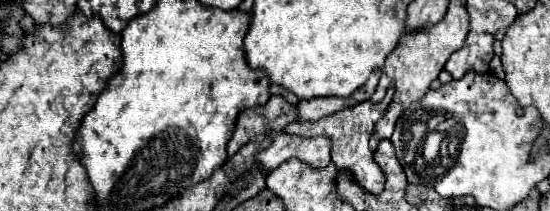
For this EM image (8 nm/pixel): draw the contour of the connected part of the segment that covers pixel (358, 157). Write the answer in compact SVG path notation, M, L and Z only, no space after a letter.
M392 89L390 93L376 105L372 105L370 101L362 101L354 107L348 107L348 109L342 109L334 115L328 115L328 117L322 117L318 121L306 121L304 125L308 127L304 137L314 137L314 135L324 135L328 139L332 139L332 161L336 165L338 171L348 171L350 177L362 187L366 189L368 193L372 195L378 195L382 193L384 189L384 175L380 171L380 167L376 165L374 157L372 157L372 151L368 147L368 139L372 135L372 129L374 125L382 119L382 115L386 113L388 105L390 105L390 99L392 99Z

